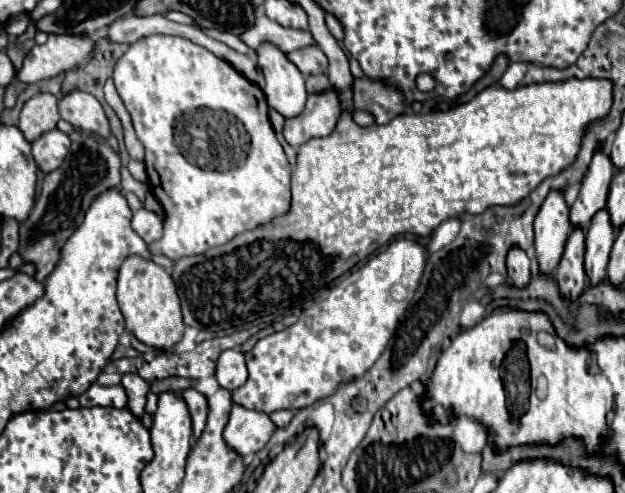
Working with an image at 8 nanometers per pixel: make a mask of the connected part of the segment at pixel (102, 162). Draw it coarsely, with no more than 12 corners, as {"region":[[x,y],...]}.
{"region":[[73,139],[45,175],[17,253],[41,283],[91,199],[121,181],[107,143]]}

